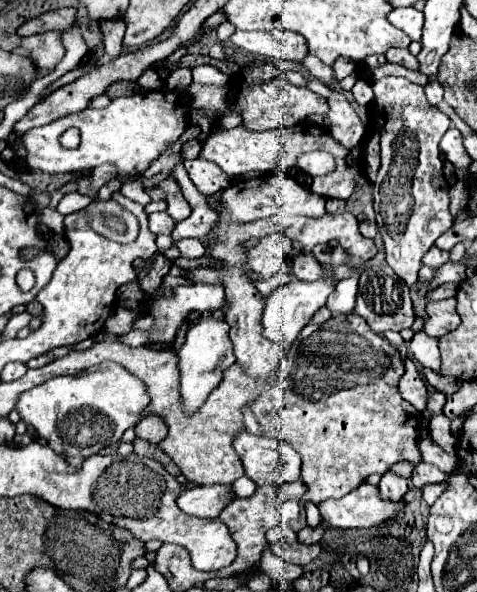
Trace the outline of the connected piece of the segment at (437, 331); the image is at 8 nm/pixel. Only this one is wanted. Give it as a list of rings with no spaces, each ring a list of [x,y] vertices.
[[[455,297],[440,300],[440,302],[426,300],[426,314],[428,314],[428,320],[423,330],[430,337],[440,338],[454,328],[458,328],[460,318],[456,314]]]

